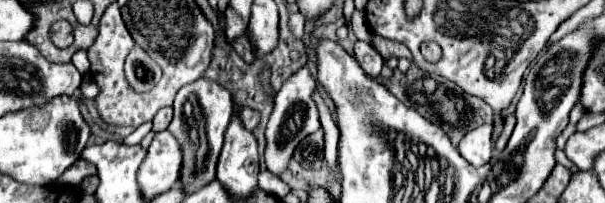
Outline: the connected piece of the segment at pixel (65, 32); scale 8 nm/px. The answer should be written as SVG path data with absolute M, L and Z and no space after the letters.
M56 21L52 27L50 27L50 39L54 45L58 47L68 47L74 37L72 37L72 27L68 21Z

